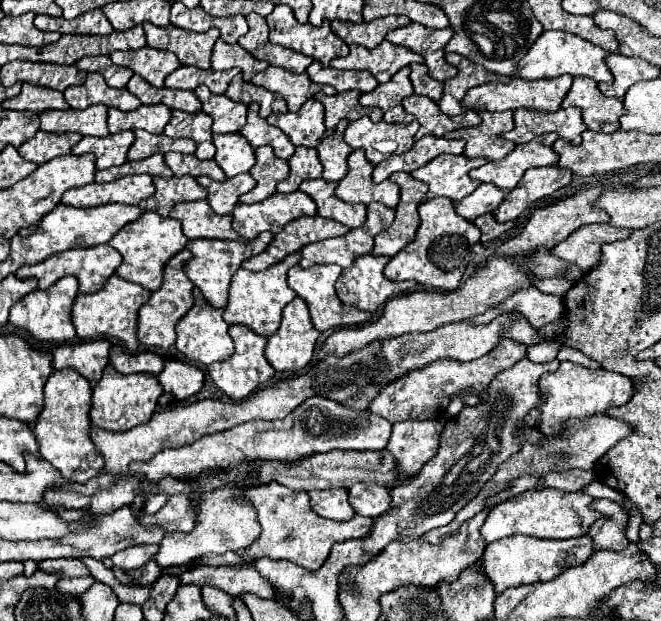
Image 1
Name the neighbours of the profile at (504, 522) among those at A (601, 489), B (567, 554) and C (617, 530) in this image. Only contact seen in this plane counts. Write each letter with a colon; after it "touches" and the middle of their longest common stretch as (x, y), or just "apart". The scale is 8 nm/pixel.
A: touches (588, 494)
B: touches (537, 537)
C: touches (597, 519)

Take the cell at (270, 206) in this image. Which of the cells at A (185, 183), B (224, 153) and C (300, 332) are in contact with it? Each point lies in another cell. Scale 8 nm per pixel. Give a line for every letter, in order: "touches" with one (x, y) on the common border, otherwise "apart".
A: apart
B: apart
C: apart

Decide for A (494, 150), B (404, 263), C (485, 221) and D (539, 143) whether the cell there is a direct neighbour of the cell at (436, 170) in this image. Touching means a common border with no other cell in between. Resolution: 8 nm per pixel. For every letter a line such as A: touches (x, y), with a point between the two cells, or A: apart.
A: touches (475, 157)
B: touches (440, 196)
C: apart
D: touches (473, 169)

